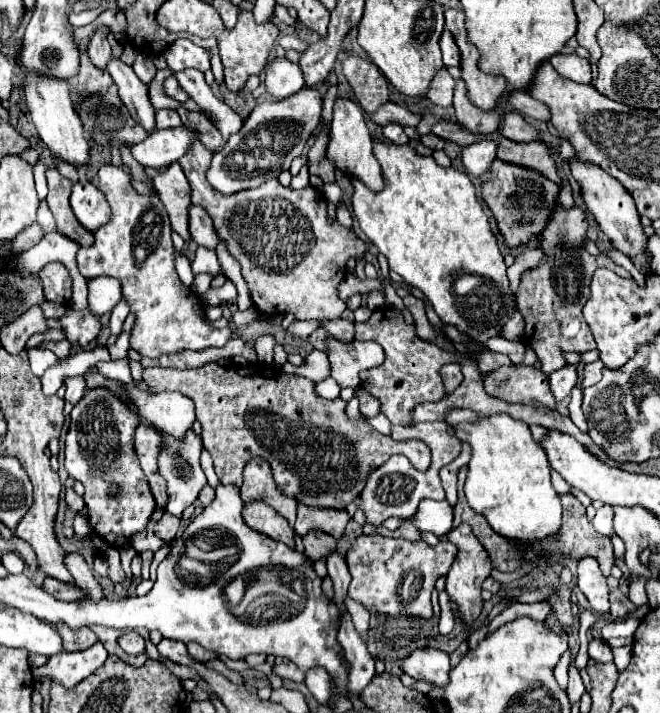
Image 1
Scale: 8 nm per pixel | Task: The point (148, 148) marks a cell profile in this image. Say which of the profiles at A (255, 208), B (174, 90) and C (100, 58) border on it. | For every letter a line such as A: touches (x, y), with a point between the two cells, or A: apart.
A: touches (188, 150)
B: apart
C: apart

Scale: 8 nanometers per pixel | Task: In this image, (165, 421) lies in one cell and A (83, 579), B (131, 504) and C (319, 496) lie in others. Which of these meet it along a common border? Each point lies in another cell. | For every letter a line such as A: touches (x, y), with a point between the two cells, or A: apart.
A: apart
B: touches (137, 414)
C: touches (182, 394)

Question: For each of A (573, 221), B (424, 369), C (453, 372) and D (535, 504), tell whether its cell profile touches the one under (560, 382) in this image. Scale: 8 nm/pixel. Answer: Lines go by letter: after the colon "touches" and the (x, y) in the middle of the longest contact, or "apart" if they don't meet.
A: touches (557, 368)
B: apart
C: apart
D: apart

